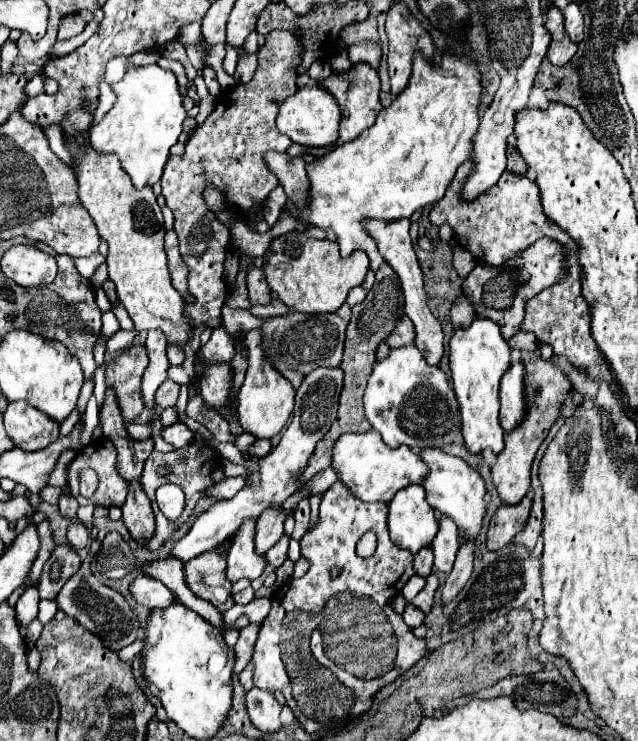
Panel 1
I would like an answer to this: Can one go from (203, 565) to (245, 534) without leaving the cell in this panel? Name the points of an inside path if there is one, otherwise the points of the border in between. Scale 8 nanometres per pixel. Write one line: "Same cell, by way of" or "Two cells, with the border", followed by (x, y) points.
Two cells, with the border (229, 543), (229, 548), (227, 549), (228, 553), (226, 556), (225, 573), (226, 578), (232, 584)

